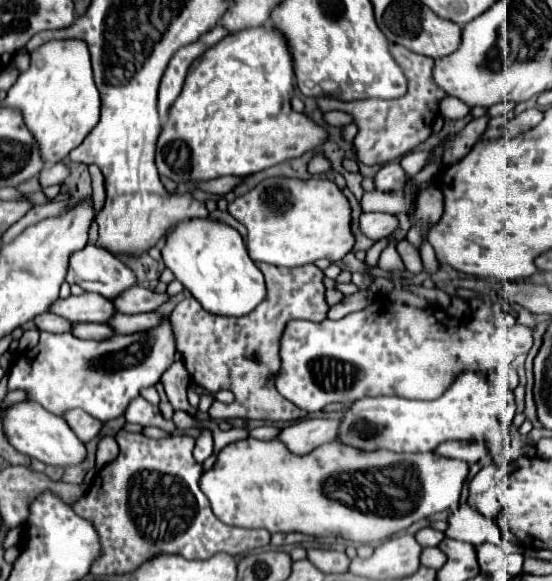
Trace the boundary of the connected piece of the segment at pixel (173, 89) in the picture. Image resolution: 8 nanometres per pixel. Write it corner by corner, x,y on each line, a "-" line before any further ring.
214,27
212,31
202,35
196,43
190,43
190,45
182,47
182,49
178,49
174,53
174,57
170,59
168,69
166,69
164,77
162,77
160,91
158,91
158,113
160,113
162,123
168,119
168,111
172,107
172,103
176,101
176,97
180,95
186,73
188,73
190,65
194,63
194,59
202,57
212,45
216,45
226,35
228,35
228,31
224,31
222,27

